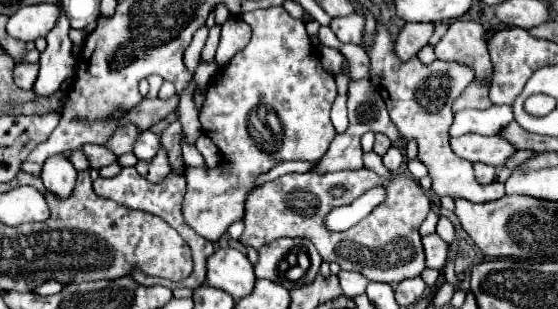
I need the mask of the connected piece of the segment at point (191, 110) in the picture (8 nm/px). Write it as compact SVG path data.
M195 82L189 84L189 88L181 94L181 100L179 100L179 120L183 124L183 130L189 138L189 142L195 145L195 141L201 134L201 128L199 128L199 110L193 102L193 94L195 94Z

